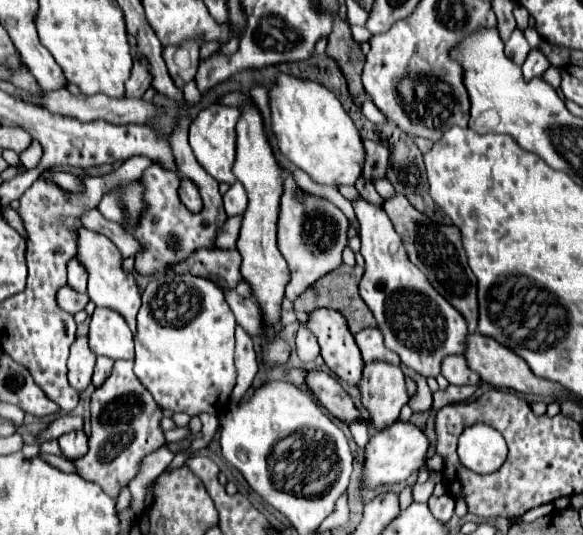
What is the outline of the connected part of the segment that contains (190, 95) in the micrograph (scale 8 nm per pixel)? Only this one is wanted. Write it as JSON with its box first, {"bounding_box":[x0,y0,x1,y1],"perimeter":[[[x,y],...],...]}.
{"bounding_box":[183,80,201,105],"perimeter":[[[195,80],[188,82],[183,87],[183,95],[189,105],[195,105],[201,101],[201,93],[196,87]]]}

